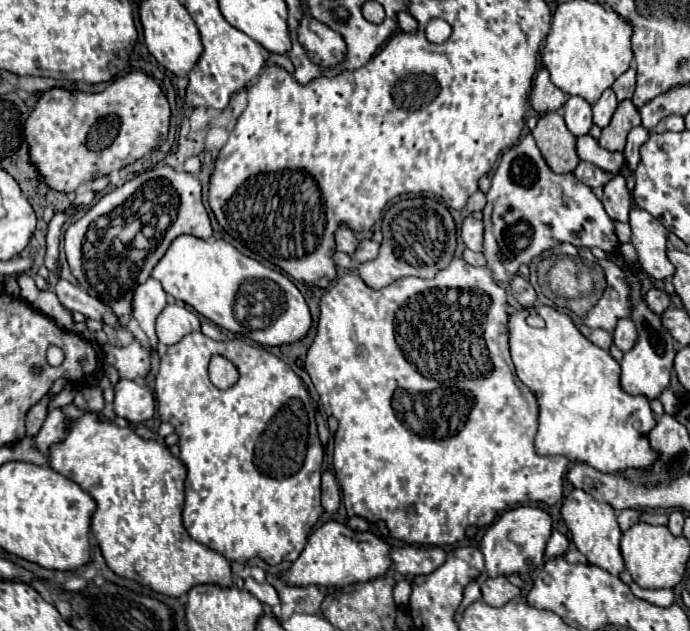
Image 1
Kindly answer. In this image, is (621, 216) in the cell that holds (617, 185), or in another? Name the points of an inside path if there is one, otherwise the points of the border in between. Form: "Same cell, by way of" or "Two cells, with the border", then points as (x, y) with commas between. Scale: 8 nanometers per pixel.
Same cell, by way of (624, 201)

